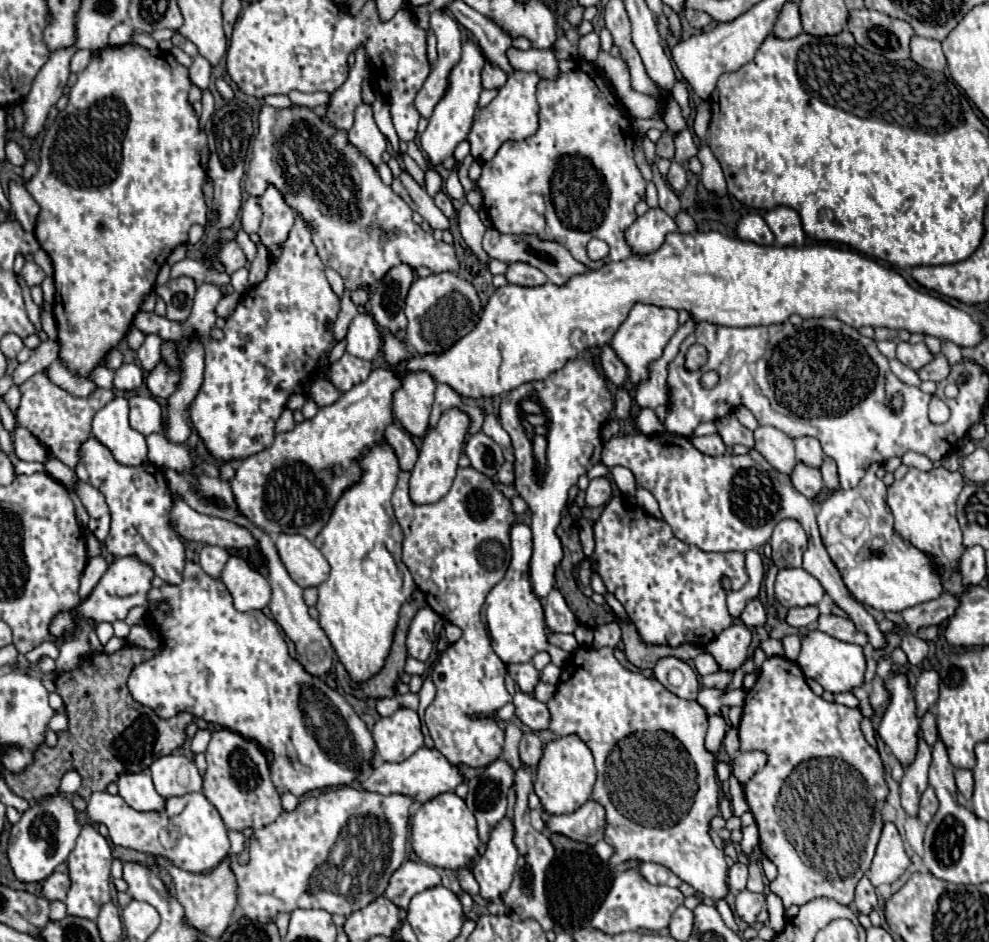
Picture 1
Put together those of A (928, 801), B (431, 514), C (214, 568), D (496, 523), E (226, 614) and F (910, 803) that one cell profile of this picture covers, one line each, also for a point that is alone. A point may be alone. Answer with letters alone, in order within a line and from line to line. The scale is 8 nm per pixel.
A
B D
C
E
F

